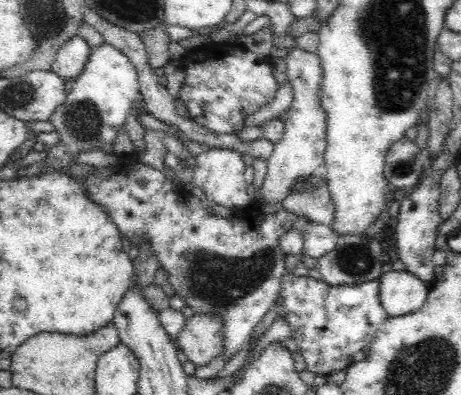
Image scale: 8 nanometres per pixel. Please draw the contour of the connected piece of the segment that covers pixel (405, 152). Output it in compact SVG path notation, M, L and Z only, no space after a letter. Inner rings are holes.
M403 137L401 140L394 142L387 151L384 162L384 175L388 182L395 184L397 188L410 189L423 173L423 168L429 166L427 156L430 156L428 152L422 151L415 142Z

